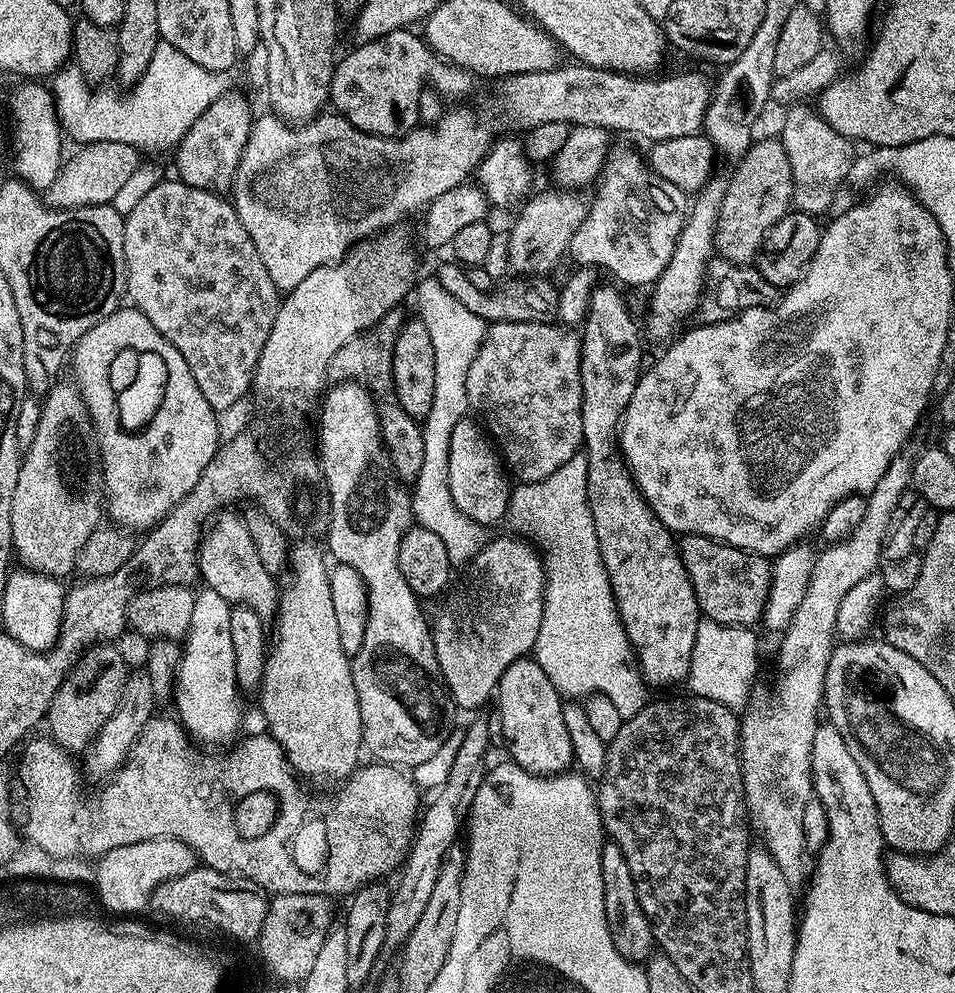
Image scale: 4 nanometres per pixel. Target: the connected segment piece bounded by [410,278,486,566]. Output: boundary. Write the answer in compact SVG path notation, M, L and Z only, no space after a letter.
M435 278L423 280L414 288L415 315L426 322L426 330L430 330L430 343L434 346L434 406L430 406L430 414L422 421L422 470L418 470L410 488L412 518L417 525L438 534L439 540L446 546L452 566L467 565L480 551L482 540L476 536L460 536L462 517L458 506L454 506L448 485L448 447L457 419L469 411L466 374L484 340L486 321L478 318L478 314L470 314L470 310L466 310L466 306L462 306L458 298L452 297Z

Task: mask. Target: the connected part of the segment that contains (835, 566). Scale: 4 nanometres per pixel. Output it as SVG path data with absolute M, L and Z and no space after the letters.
M901 450L890 462L886 474L878 478L878 486L874 486L874 490L867 493L866 515L862 518L862 523L854 530L854 534L850 534L839 544L828 544L825 552L819 553L816 570L806 590L806 598L802 598L798 610L794 610L794 618L790 626L779 637L780 649L776 652L776 693L761 704L749 703L740 720L740 769L744 775L746 812L750 817L751 827L755 831L757 828L761 838L764 839L761 840L763 847L767 848L770 855L778 862L782 874L786 874L789 884L793 886L799 886L800 883L803 885L810 876L808 832L804 829L804 823L808 820L808 803L813 803L814 800L812 787L814 734L818 721L821 719L819 716L822 716L826 670L832 657L832 649L838 643L836 630L838 608L842 603L842 598L845 598L852 586L877 571L884 555L884 540L888 537L892 519L896 511L902 507L903 500L900 499L903 498L904 491L909 491L912 483L913 459L913 453Z

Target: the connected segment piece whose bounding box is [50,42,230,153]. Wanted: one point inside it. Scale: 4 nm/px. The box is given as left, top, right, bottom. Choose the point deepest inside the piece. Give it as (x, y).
(157, 112)

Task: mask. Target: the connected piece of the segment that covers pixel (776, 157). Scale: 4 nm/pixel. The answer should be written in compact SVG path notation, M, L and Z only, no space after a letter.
M757 139L739 157L732 176L727 177L726 194L722 194L722 204L718 210L716 223L715 255L732 264L752 264L759 257L760 245L766 234L788 215L792 203L792 175L790 162L779 139Z

